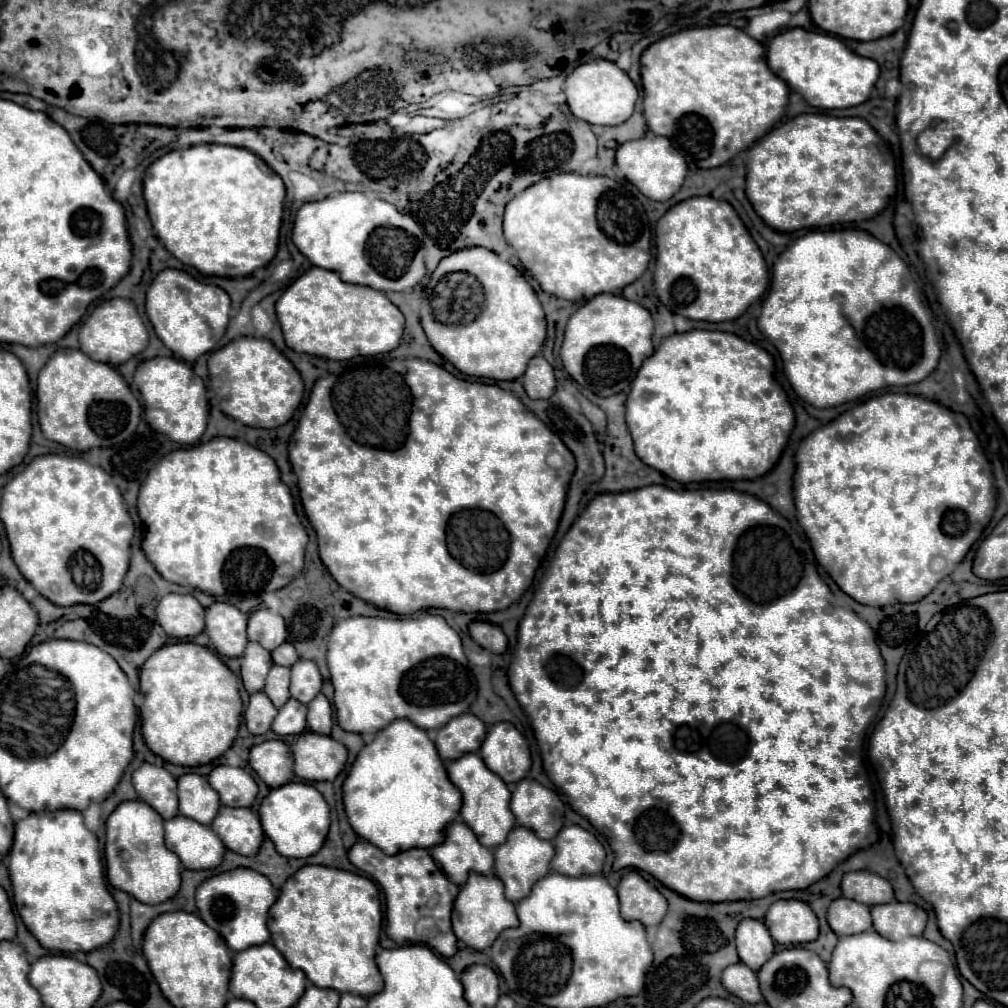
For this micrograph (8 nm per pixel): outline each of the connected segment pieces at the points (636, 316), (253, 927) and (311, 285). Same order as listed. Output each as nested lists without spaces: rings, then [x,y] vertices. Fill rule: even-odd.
[[[600,293],[568,319],[560,349],[562,365],[578,385],[600,397],[628,391],[642,361],[654,353],[652,329],[654,321],[648,309],[622,295]]]
[[[236,867],[218,873],[206,879],[196,889],[196,907],[202,921],[214,931],[218,931],[226,939],[232,951],[244,951],[246,947],[268,943],[270,931],[266,927],[266,919],[268,919],[268,909],[272,907],[274,901],[276,901],[276,889],[272,887],[270,879],[248,867]]]
[[[320,267],[308,269],[284,291],[276,301],[276,315],[290,349],[326,359],[352,359],[392,351],[400,345],[404,331],[404,315],[386,293],[344,283],[336,271]]]

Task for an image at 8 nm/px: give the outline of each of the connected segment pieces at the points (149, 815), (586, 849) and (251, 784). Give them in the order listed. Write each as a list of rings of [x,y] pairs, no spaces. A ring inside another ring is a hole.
[[[124,801],[120,803],[108,817],[106,821],[106,847],[104,847],[104,857],[106,857],[106,875],[108,883],[114,889],[120,889],[134,899],[138,899],[144,905],[158,905],[174,897],[180,889],[180,859],[174,855],[164,845],[164,819],[148,805],[142,801]]]
[[[566,825],[552,841],[556,855],[552,859],[552,871],[568,877],[598,875],[604,865],[604,847],[594,833],[580,825]]]
[[[218,765],[208,775],[208,783],[218,791],[228,807],[250,807],[258,795],[258,785],[250,773],[240,767]]]

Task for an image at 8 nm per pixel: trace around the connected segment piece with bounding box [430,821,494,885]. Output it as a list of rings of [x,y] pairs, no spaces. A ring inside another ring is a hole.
[[[460,821],[448,825],[444,841],[434,845],[430,855],[438,867],[442,867],[446,877],[456,885],[466,883],[466,875],[470,871],[490,875],[494,869],[492,851],[482,847],[476,835],[472,835],[470,827]]]

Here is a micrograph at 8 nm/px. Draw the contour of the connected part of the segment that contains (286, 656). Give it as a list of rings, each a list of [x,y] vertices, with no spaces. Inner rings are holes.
[[[282,643],[282,647],[272,651],[272,659],[274,659],[276,665],[292,667],[298,661],[298,653],[296,653],[296,649],[290,643]]]

